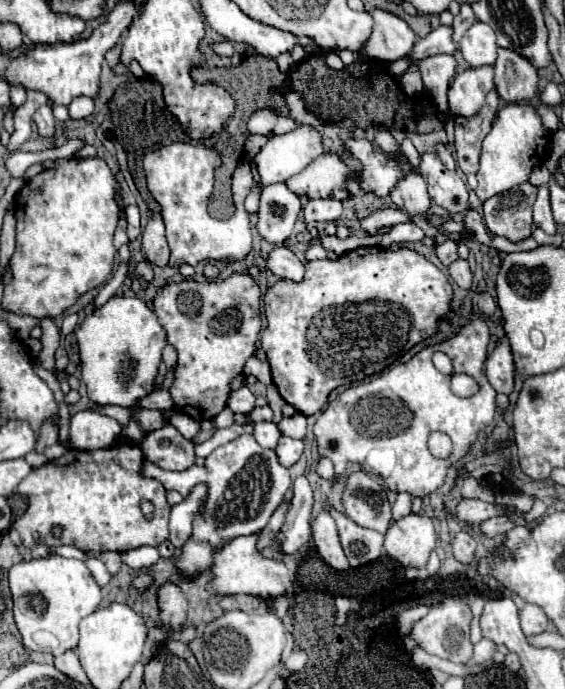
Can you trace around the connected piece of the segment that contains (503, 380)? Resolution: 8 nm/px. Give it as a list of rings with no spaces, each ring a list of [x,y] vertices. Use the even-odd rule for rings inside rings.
[[[506,336],[496,342],[494,352],[486,358],[486,378],[496,392],[510,394],[514,390],[514,358]]]

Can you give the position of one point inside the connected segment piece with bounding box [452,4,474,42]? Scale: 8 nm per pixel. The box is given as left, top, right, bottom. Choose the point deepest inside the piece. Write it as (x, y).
(465, 19)

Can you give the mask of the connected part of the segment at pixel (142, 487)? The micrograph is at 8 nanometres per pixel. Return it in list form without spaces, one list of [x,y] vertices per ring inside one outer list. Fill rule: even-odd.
[[[118,440],[116,446],[106,450],[80,452],[72,448],[62,458],[34,468],[18,486],[18,492],[28,498],[28,510],[12,524],[22,538],[22,546],[46,544],[56,548],[68,544],[82,552],[126,552],[140,546],[160,546],[168,538],[170,506],[164,486],[158,480],[144,478],[140,466],[140,448]],[[142,498],[152,500],[156,508],[152,520],[146,520],[140,510]],[[56,524],[64,528],[60,538],[52,536]]]

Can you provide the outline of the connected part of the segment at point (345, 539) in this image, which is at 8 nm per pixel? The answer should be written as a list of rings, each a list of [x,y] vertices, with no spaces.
[[[332,512],[336,526],[338,526],[338,536],[340,544],[346,552],[346,558],[352,568],[368,564],[376,560],[382,554],[384,546],[384,536],[376,530],[368,530],[358,526],[354,520],[350,520],[346,514]]]

